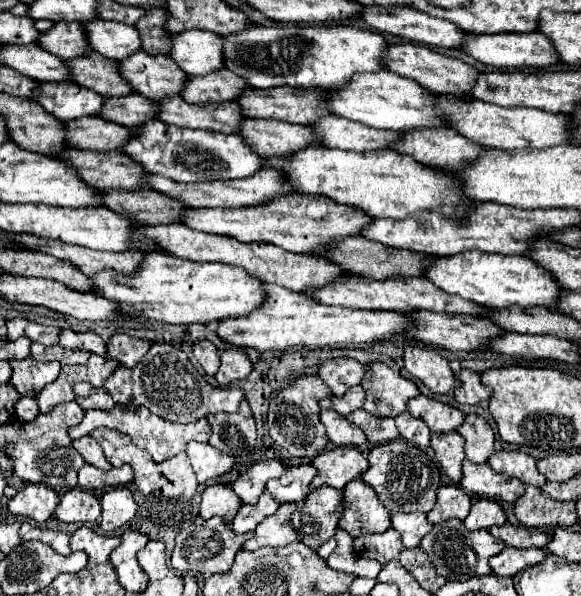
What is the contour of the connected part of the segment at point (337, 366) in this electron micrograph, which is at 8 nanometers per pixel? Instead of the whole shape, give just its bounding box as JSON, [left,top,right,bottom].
[319,357,365,395]

